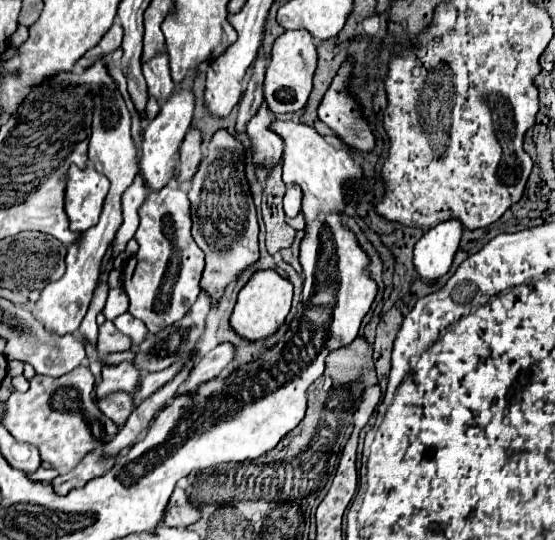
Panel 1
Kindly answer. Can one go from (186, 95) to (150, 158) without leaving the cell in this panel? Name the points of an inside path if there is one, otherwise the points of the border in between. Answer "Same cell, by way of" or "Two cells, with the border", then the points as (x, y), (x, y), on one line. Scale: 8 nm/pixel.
Same cell, by way of (152, 158)

